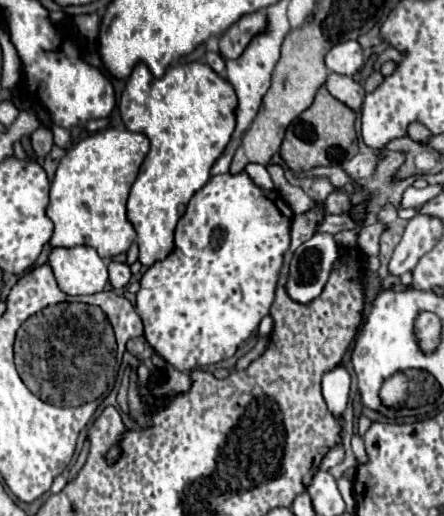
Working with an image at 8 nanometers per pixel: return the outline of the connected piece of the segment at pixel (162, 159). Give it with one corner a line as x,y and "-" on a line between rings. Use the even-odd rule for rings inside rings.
138,62
126,80
126,88
122,92
118,108
126,128
132,132
142,132
150,140
150,152
144,158
144,164
128,198
128,220
134,224
138,234
138,260
142,262
142,266
150,268
154,262
166,258
172,252
176,222
186,212
190,198
202,186
206,186
206,182
210,180
210,168
224,154
236,128
234,114
238,108
238,98
234,94
234,86
230,86
226,78
218,76
206,62
174,64
162,78
154,78
148,66
144,62

